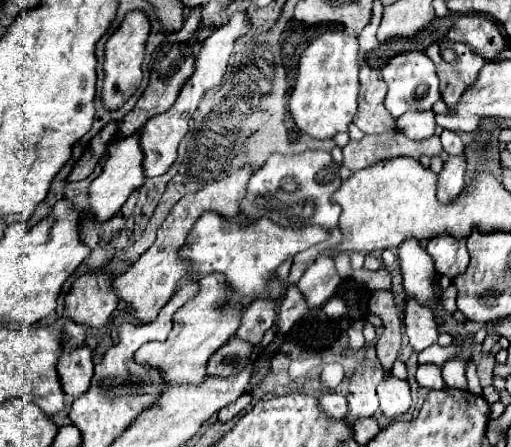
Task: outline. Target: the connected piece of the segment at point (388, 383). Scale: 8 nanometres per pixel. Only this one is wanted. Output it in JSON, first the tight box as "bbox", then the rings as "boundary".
{"bbox":[378,375,412,419],"boundary":[[[388,375],[384,381],[380,381],[378,397],[380,397],[380,411],[388,419],[396,419],[396,417],[404,415],[412,405],[410,385],[392,375]]]}

